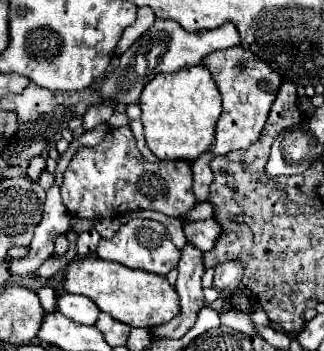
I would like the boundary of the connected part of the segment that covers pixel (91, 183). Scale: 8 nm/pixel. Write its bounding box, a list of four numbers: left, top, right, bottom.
[62,127,196,219]

